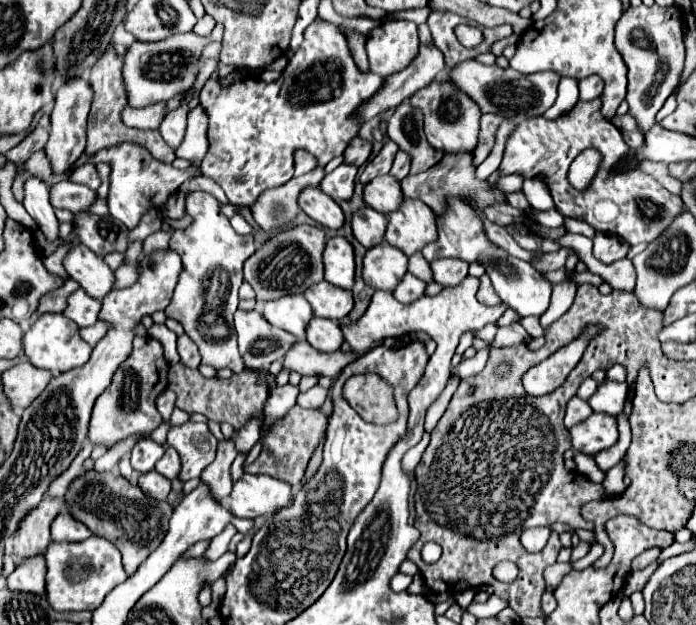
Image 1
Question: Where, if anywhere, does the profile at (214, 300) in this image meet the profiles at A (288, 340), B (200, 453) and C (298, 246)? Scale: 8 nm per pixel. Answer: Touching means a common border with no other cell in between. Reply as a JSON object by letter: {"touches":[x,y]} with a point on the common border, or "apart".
{"A":{"touches":[237,339]},"B":"apart","C":{"touches":[244,264]}}

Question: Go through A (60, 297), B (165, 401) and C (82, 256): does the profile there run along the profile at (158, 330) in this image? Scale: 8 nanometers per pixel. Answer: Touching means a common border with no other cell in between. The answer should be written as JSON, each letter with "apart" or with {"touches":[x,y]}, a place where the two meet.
{"A":"apart","B":"apart","C":"apart"}

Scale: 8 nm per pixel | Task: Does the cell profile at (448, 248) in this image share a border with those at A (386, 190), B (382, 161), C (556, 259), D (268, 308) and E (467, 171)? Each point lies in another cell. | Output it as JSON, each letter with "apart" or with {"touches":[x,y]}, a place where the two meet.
{"A":"apart","B":"apart","C":{"touches":[536,268]},"D":"apart","E":{"touches":[451,194]}}

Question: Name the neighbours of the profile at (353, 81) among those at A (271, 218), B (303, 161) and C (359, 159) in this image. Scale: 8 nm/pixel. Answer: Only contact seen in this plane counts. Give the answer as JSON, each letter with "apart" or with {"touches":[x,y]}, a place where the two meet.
{"A":{"touches":[269,189]},"B":{"touches":[305,150]},"C":{"touches":[348,144]}}

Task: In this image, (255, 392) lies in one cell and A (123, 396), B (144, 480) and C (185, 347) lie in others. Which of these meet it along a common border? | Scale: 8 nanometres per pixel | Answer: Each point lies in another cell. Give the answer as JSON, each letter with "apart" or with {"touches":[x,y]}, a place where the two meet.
{"A":{"touches":[167,376]},"B":"apart","C":{"touches":[188,367]}}

